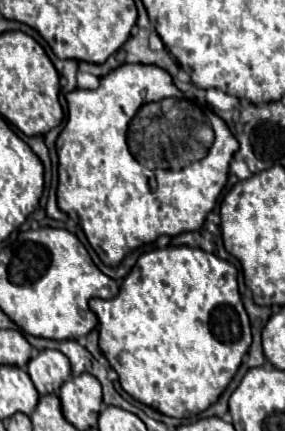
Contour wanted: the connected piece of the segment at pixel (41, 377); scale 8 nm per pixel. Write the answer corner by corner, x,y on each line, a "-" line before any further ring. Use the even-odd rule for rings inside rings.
42,350
38,358
30,360
28,364
28,374
36,386
36,390
46,396
46,394
58,394
60,386
70,378
70,360
60,352
60,350

